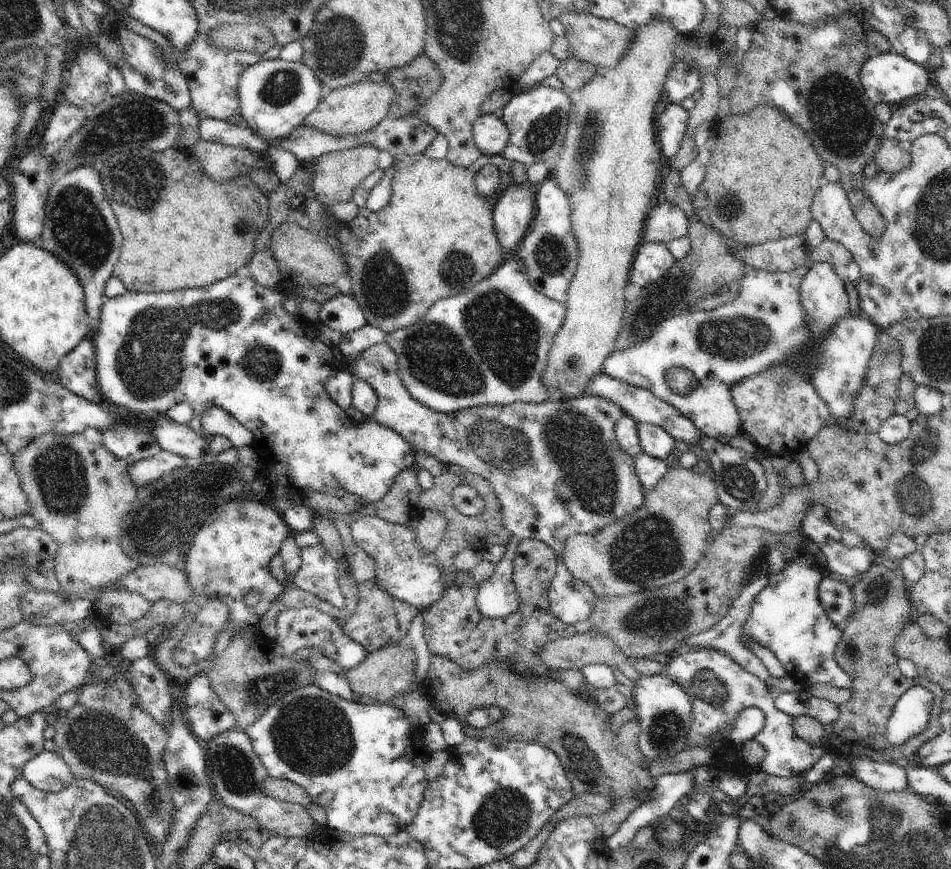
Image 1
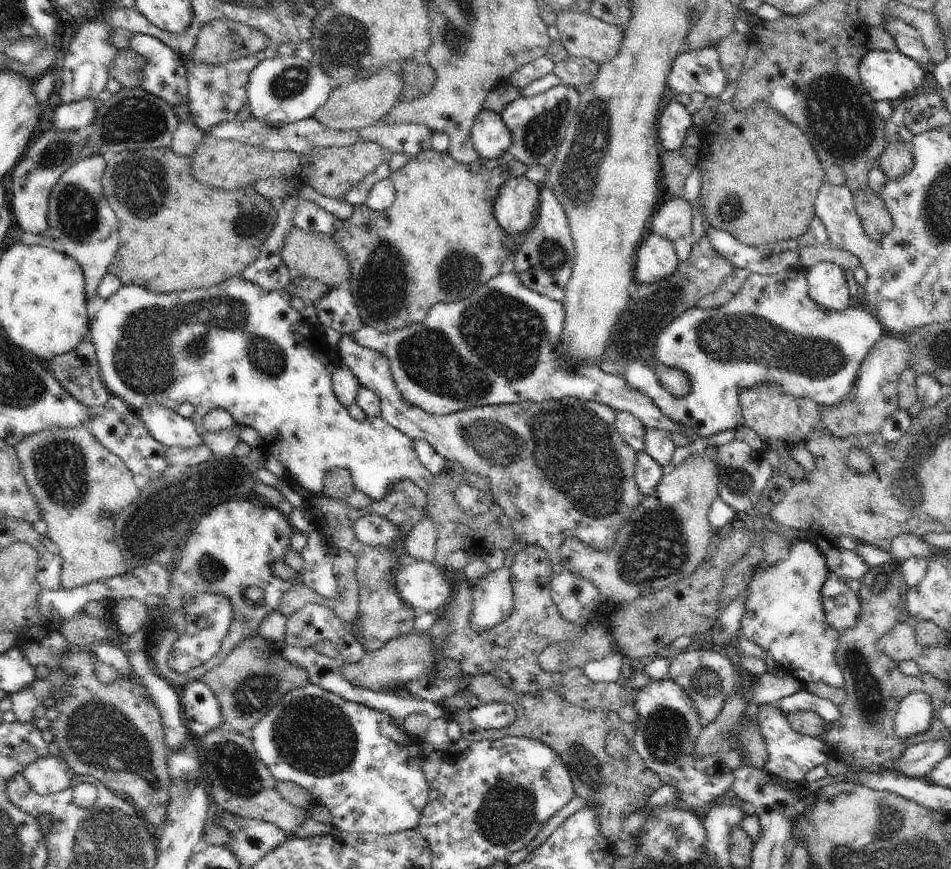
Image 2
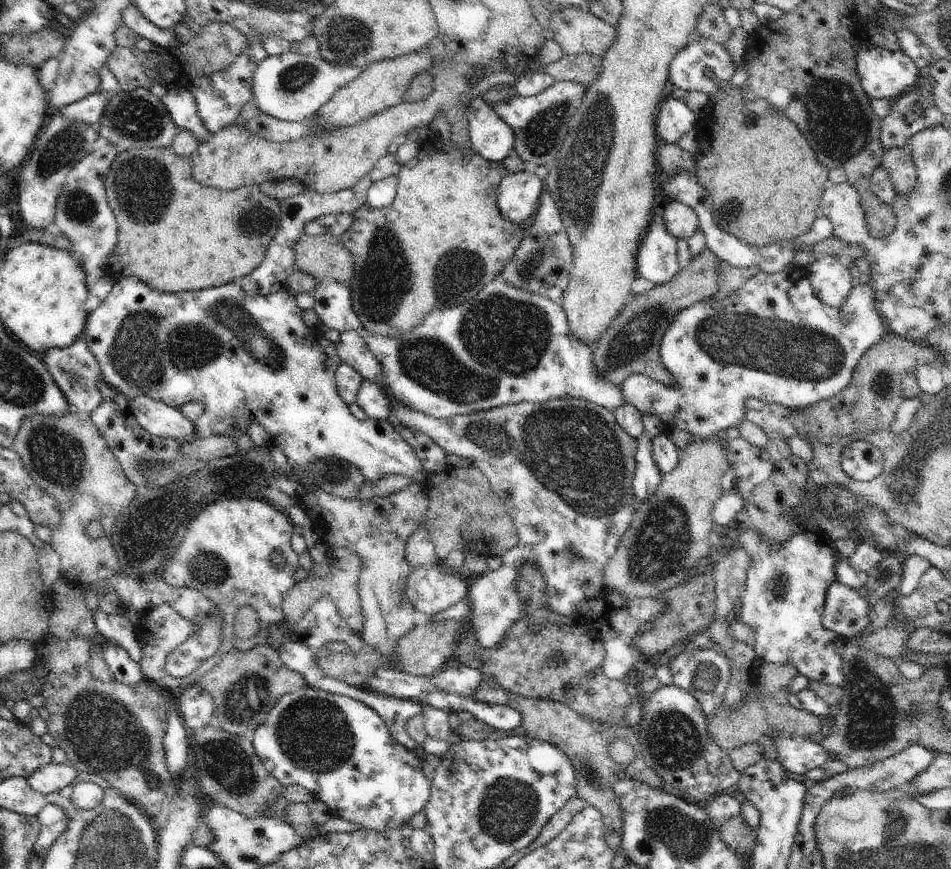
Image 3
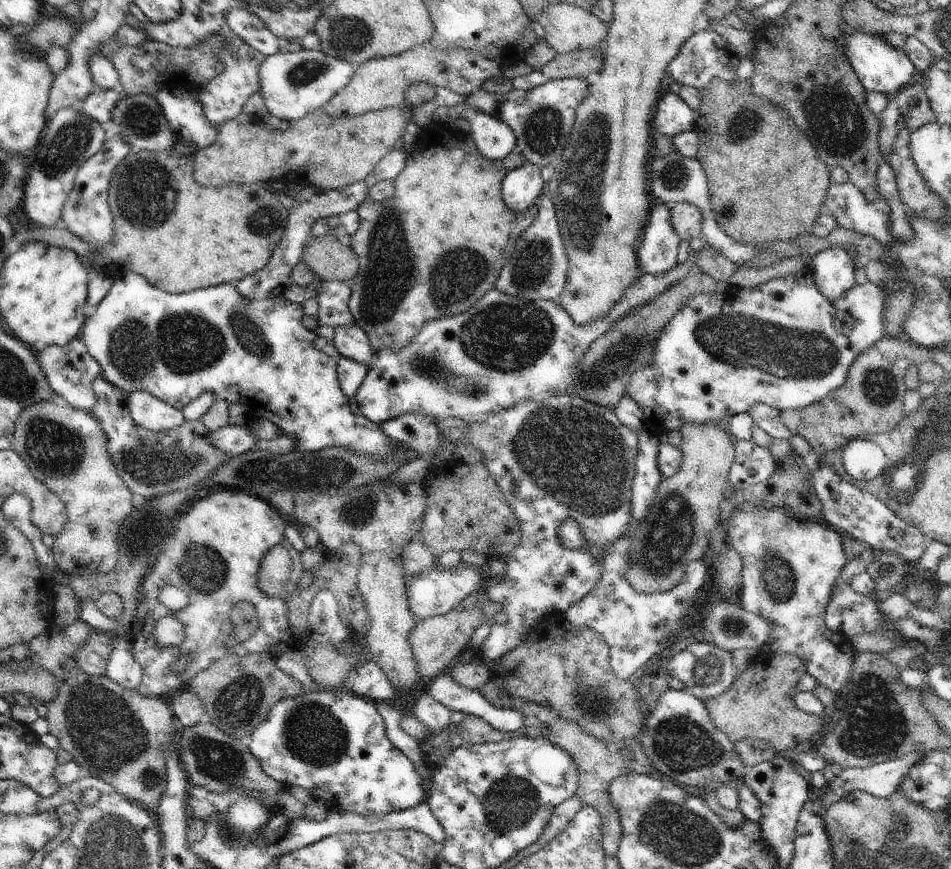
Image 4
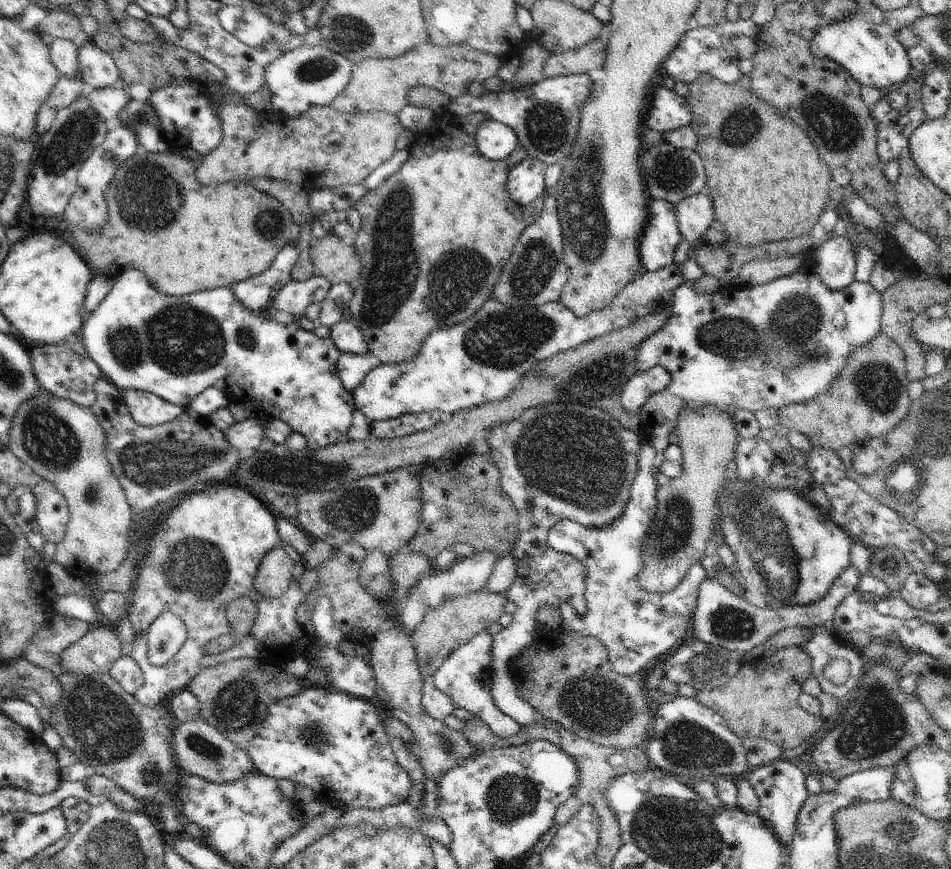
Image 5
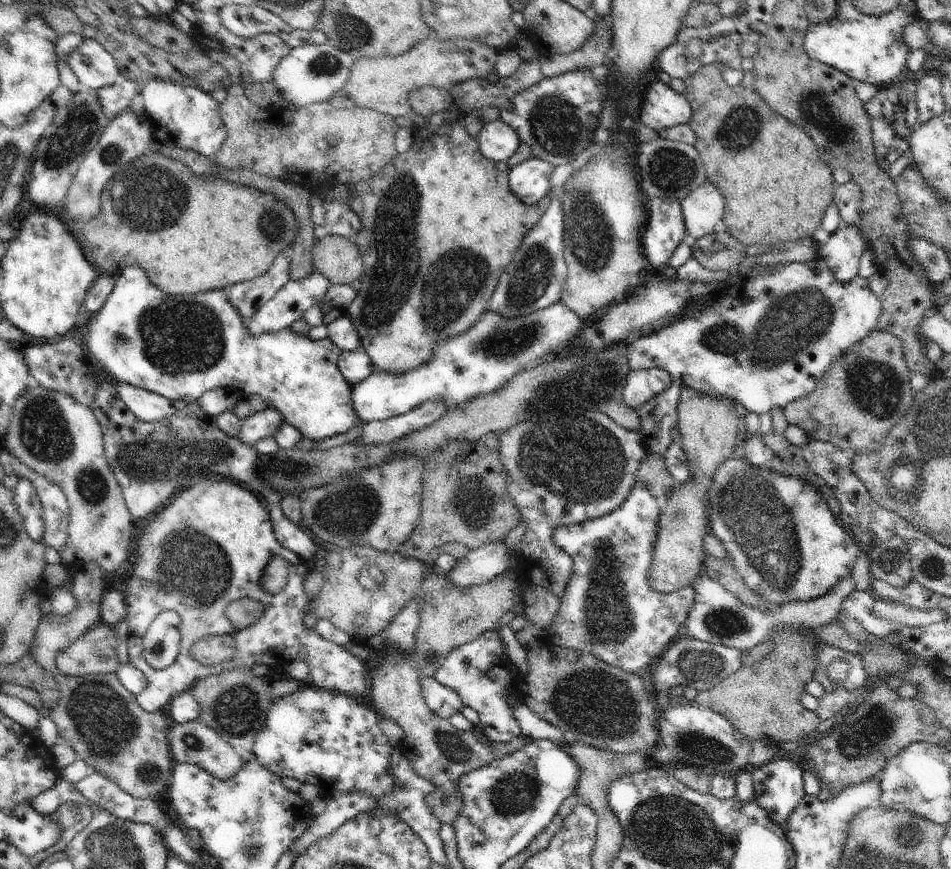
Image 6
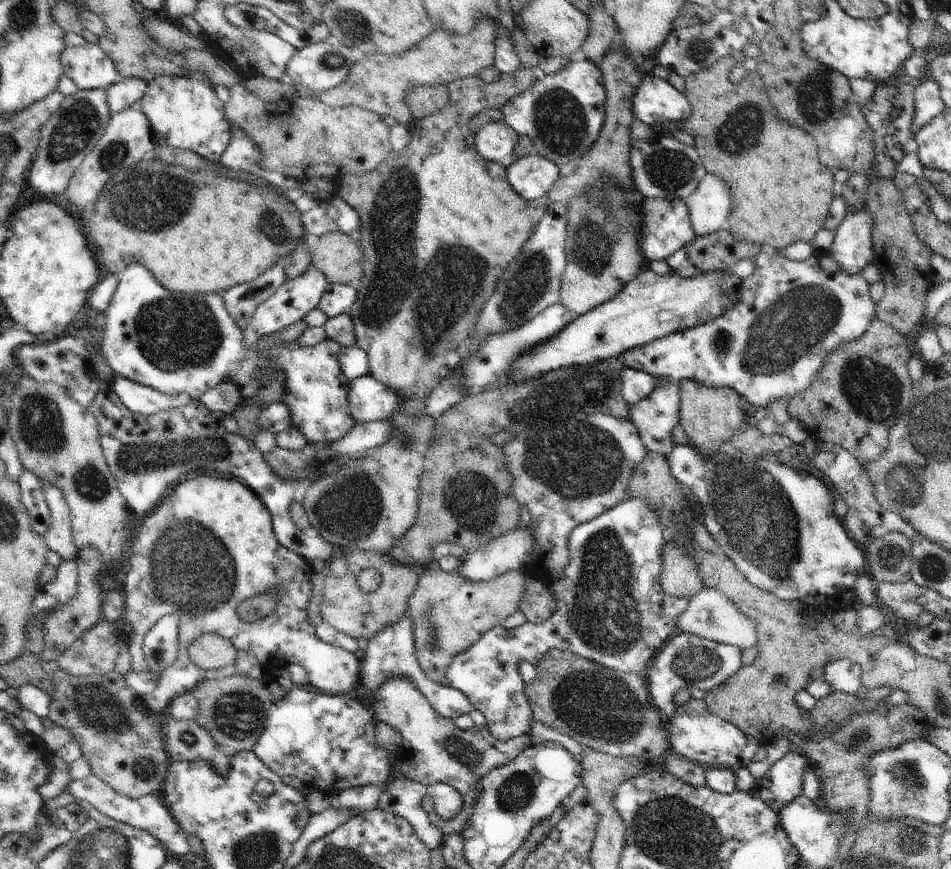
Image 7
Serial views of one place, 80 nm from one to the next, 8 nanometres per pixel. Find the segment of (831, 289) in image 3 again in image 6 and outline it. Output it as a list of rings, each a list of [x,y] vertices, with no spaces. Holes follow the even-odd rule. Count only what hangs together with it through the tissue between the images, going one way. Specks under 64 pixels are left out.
[[[846,225],[832,234],[828,242],[816,246],[818,257],[830,267],[837,281],[851,281],[860,268],[860,258],[868,247],[864,227]]]

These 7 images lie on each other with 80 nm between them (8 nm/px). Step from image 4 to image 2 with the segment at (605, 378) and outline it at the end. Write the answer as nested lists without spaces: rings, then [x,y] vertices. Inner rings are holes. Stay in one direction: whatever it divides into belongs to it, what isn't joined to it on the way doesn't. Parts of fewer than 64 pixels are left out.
[[[707,234],[692,245],[691,255],[686,262],[679,262],[676,270],[666,279],[640,285],[637,292],[630,297],[621,317],[614,323],[610,333],[609,344],[606,345],[603,358],[595,363],[600,366],[604,361],[620,364],[632,360],[642,359],[642,364],[648,365],[655,371],[656,378],[663,388],[668,389],[672,396],[686,396],[690,392],[691,384],[687,374],[665,364],[654,362],[655,344],[659,334],[685,310],[696,306],[700,298],[706,294],[716,292],[716,289],[726,281],[726,277],[734,270],[725,258],[722,258],[710,244]]]

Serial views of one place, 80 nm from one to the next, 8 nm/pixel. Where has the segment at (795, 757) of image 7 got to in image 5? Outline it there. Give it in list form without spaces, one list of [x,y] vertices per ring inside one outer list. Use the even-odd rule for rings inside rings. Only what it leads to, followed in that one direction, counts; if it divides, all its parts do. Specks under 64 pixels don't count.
[[[773,759],[770,764],[760,765],[751,768],[746,774],[750,784],[754,787],[759,798],[760,808],[757,810],[764,819],[766,826],[769,826],[780,842],[790,846],[795,831],[797,814],[804,801],[810,796],[804,772],[793,764],[793,760]]]

